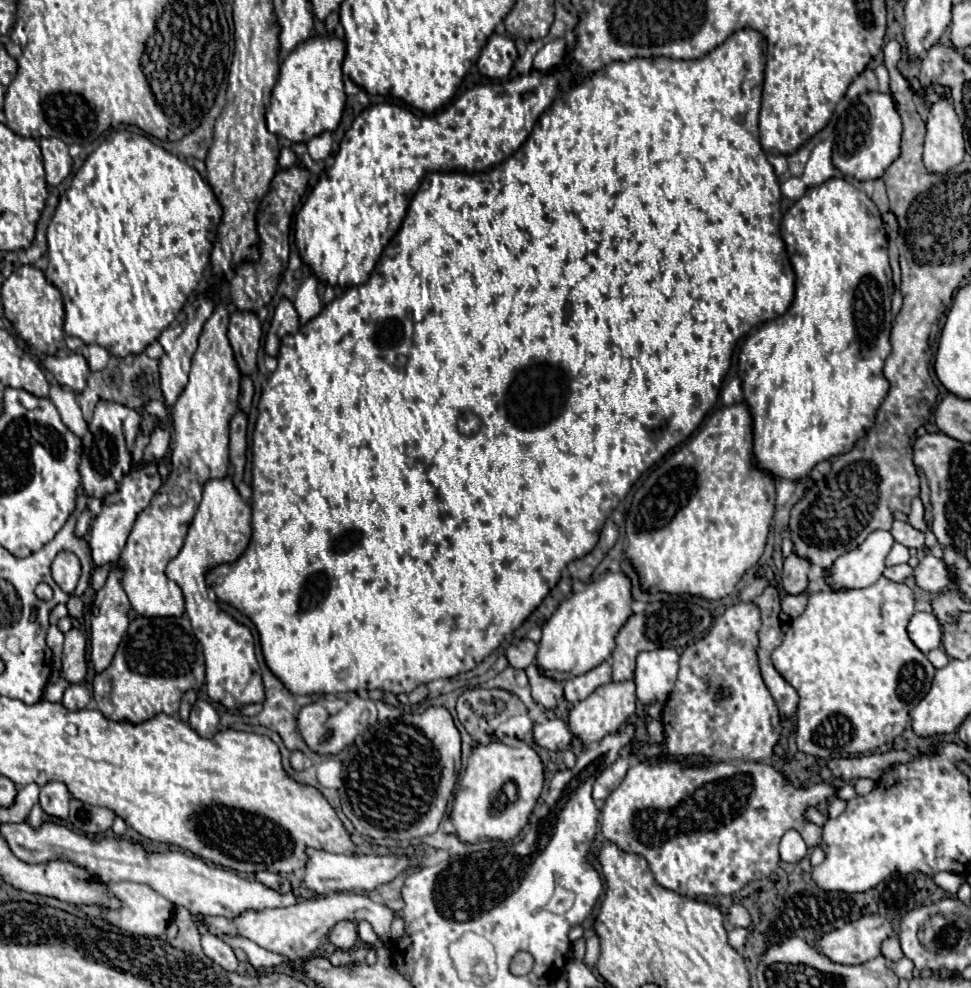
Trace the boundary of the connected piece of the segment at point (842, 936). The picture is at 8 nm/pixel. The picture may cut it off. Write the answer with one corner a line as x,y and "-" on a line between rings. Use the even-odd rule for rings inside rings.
870,914
824,934
820,952
838,964
864,964
880,954
882,942
892,934
894,928
890,920

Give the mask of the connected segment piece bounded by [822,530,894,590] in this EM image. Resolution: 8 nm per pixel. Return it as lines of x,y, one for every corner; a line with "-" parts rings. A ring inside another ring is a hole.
876,530
860,546
838,556
830,568
822,570
822,578
832,590
872,586
886,568
884,560
892,544
894,538
890,532

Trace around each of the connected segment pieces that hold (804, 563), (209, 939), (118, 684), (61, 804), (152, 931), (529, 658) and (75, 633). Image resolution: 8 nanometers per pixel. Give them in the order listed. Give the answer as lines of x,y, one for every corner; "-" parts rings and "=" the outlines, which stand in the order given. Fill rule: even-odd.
792,552
784,560
784,570
782,570
782,586
788,594
802,594
808,586
808,572
810,572
810,560
798,556
=
202,936
202,948
204,948
204,954
212,962
220,964
224,970
234,972
238,968
238,960
236,960
232,948
218,936
=
136,616
122,638
112,664
94,676
94,702
108,720
130,720
140,724
158,712
176,714
182,688
200,688
204,684
204,654
196,640
188,616
180,618
144,618
=
48,782
40,788
40,806
46,814
54,818
68,818
70,792
64,782
=
136,882
108,884
108,888
112,888
112,892
116,892
116,896
120,896
120,900
124,900
124,908
118,908
116,912
108,912
108,908
104,908
106,922
110,922
112,926
116,926
118,930
122,930
124,934
130,934
130,936
148,936
148,938
152,938
152,936
162,938
164,936
166,926
172,918
172,910
174,910
170,900
160,896
158,892
154,892
146,884
136,884
=
524,638
524,640
520,640
518,644
510,644
510,646
506,648
504,656
508,658
510,666
514,666
514,668
526,668
528,664
534,662
534,658
536,658
536,648
538,648
538,644
534,644
532,640
=
72,628
64,636
62,676
72,684
82,682
87,674
86,645
87,638
84,638
84,634
78,628

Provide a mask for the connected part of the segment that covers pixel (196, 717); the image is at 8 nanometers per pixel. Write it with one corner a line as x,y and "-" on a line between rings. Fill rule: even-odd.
196,700
196,704
190,710
190,720
188,724
200,734
200,736
212,736
212,732
218,730
218,714
212,708
208,700

